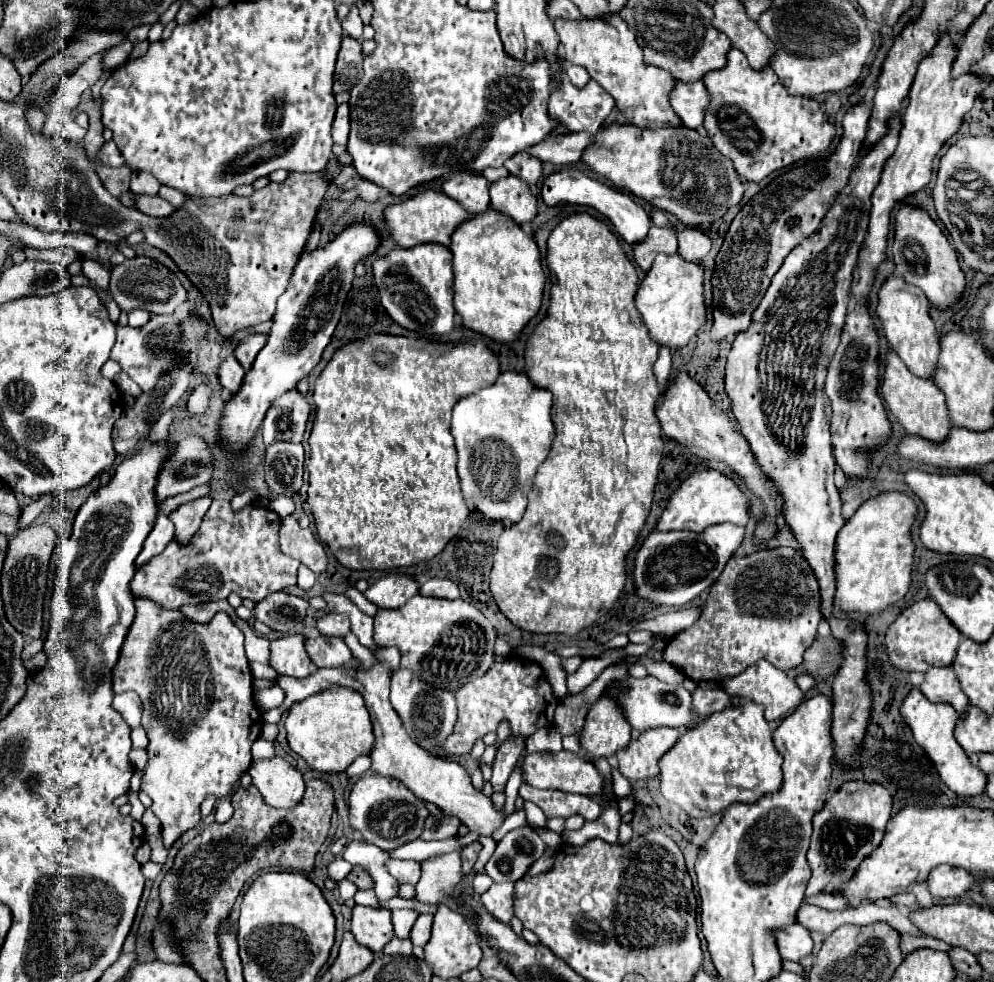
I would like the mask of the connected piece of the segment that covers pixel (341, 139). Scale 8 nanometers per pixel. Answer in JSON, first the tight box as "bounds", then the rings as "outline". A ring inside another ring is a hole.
{"bounds":[333,103,350,145],"outline":[[[343,103],[337,107],[335,121],[333,121],[333,141],[339,145],[347,145],[349,139],[350,107],[349,103]]]}

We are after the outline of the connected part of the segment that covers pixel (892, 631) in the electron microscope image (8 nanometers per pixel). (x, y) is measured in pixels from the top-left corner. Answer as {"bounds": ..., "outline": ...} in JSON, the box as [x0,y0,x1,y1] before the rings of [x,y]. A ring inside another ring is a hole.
{"bounds":[885,597,963,673],"outline":[[[931,597],[921,599],[921,601],[913,603],[911,607],[907,607],[891,623],[891,627],[885,635],[887,655],[889,655],[891,663],[909,673],[911,671],[925,673],[933,665],[937,665],[937,667],[951,665],[961,639],[963,639],[963,635],[959,633],[959,629],[945,617],[945,613],[941,613],[939,605],[935,605],[935,601]]]}

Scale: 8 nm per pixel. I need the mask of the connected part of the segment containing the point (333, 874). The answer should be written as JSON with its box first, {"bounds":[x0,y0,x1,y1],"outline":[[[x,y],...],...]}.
{"bounds":[329,857,353,881],"outline":[[[335,857],[335,859],[331,861],[331,865],[329,865],[329,877],[331,877],[333,881],[343,881],[351,869],[353,869],[351,863],[347,863],[347,861],[341,859],[341,857]]]}

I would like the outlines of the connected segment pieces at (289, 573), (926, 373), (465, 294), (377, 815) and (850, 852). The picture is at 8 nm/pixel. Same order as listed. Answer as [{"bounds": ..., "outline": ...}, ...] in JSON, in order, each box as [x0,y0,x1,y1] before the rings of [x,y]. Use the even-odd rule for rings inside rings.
[{"bounds":[131,499,299,609],"outline":[[[215,499],[199,531],[193,535],[193,541],[189,541],[189,545],[177,545],[177,541],[171,541],[163,553],[159,553],[157,557],[153,557],[151,561],[147,561],[137,569],[131,581],[133,597],[147,597],[165,609],[179,609],[185,603],[205,603],[205,601],[227,599],[233,591],[243,599],[249,597],[253,601],[261,601],[269,593],[289,589],[297,585],[299,563],[281,553],[279,541],[277,541],[279,527],[281,527],[281,519],[269,507],[265,509],[263,505],[251,503],[239,511],[233,511],[229,501]],[[179,587],[199,587],[199,595],[191,595]]]},{"bounds":[877,279,939,379],"outline":[[[887,279],[879,291],[879,305],[877,315],[883,323],[885,337],[891,349],[899,355],[899,359],[915,373],[917,377],[931,379],[939,359],[939,335],[935,323],[929,315],[929,301],[921,293],[921,289],[907,285],[903,279]]]},{"bounds":[451,209,545,343],"outline":[[[489,209],[465,221],[451,237],[453,273],[455,273],[455,311],[463,325],[479,335],[485,335],[499,343],[509,343],[519,337],[523,327],[537,315],[545,291],[545,273],[541,267],[541,255],[533,235],[525,233],[509,217]]]},{"bounds":[349,775,429,849],"outline":[[[365,775],[357,779],[349,795],[349,823],[353,829],[361,831],[365,841],[381,847],[395,849],[413,839],[419,839],[423,823],[429,811],[421,799],[417,799],[401,781],[383,775]]]},{"bounds":[805,781,891,897],"outline":[[[849,781],[833,793],[825,807],[813,817],[813,837],[807,853],[813,875],[805,893],[807,897],[815,893],[831,893],[837,885],[855,875],[857,865],[881,843],[885,825],[891,817],[891,805],[889,791],[879,783]]]}]

